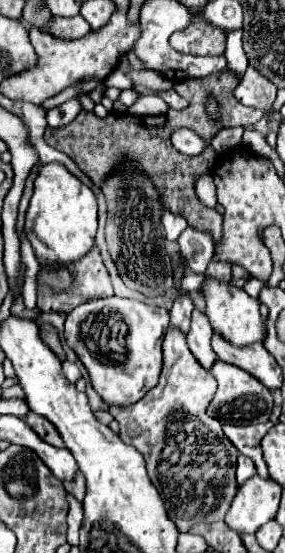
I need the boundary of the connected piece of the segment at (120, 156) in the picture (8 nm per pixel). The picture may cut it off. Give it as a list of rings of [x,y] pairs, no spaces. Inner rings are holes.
[[[214,73],[214,75],[208,75],[208,77],[204,77],[204,79],[187,79],[174,83],[173,88],[175,91],[181,96],[188,96],[190,105],[188,105],[184,111],[168,111],[166,115],[132,115],[132,113],[114,113],[114,111],[110,111],[104,119],[100,119],[100,117],[94,115],[94,111],[82,111],[72,123],[68,123],[68,125],[64,125],[64,127],[60,127],[60,129],[46,127],[46,131],[44,131],[44,141],[46,141],[50,147],[54,147],[54,149],[66,153],[66,155],[92,179],[92,183],[98,185],[98,187],[100,187],[110,175],[114,175],[114,173],[120,169],[120,165],[124,165],[124,157],[130,159],[130,161],[136,161],[136,163],[142,167],[144,177],[148,177],[148,179],[154,183],[154,187],[160,191],[160,203],[164,205],[164,209],[172,211],[172,213],[176,213],[176,215],[182,215],[190,225],[196,225],[196,227],[200,227],[200,229],[212,231],[214,243],[216,243],[216,237],[220,237],[220,229],[222,229],[222,215],[220,215],[216,209],[208,209],[206,205],[202,205],[202,203],[198,201],[196,193],[194,193],[194,179],[196,179],[198,175],[213,172],[216,162],[216,152],[212,150],[212,147],[206,147],[200,155],[190,157],[190,155],[184,155],[184,153],[176,151],[174,145],[172,145],[172,141],[170,141],[170,137],[172,137],[174,131],[186,127],[186,129],[192,129],[194,133],[198,133],[206,143],[210,143],[212,137],[214,137],[214,133],[216,133],[216,129],[220,129],[220,127],[248,127],[248,125],[254,125],[254,123],[264,115],[264,111],[254,109],[254,107],[246,107],[246,105],[242,105],[242,103],[234,97],[234,89],[238,87],[238,81],[236,81],[236,79],[238,79],[238,77],[232,75],[232,73],[218,73],[218,75]],[[210,93],[212,93],[212,95],[218,99],[218,103],[222,105],[222,121],[220,121],[220,125],[214,125],[214,123],[206,117],[206,113],[204,113],[204,99],[206,99],[206,95],[210,95]]]

